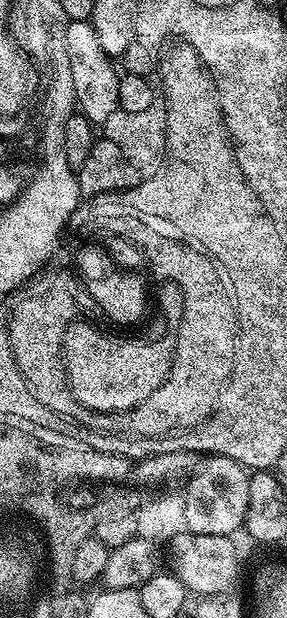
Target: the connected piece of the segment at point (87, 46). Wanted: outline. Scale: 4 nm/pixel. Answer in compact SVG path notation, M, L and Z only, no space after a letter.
M71 20L63 28L62 34L66 37L68 77L75 106L78 108L79 114L85 115L90 122L104 123L106 117L110 117L110 113L120 110L120 102L118 101L120 75L117 64L103 51L100 41L98 41L98 34L89 20Z

